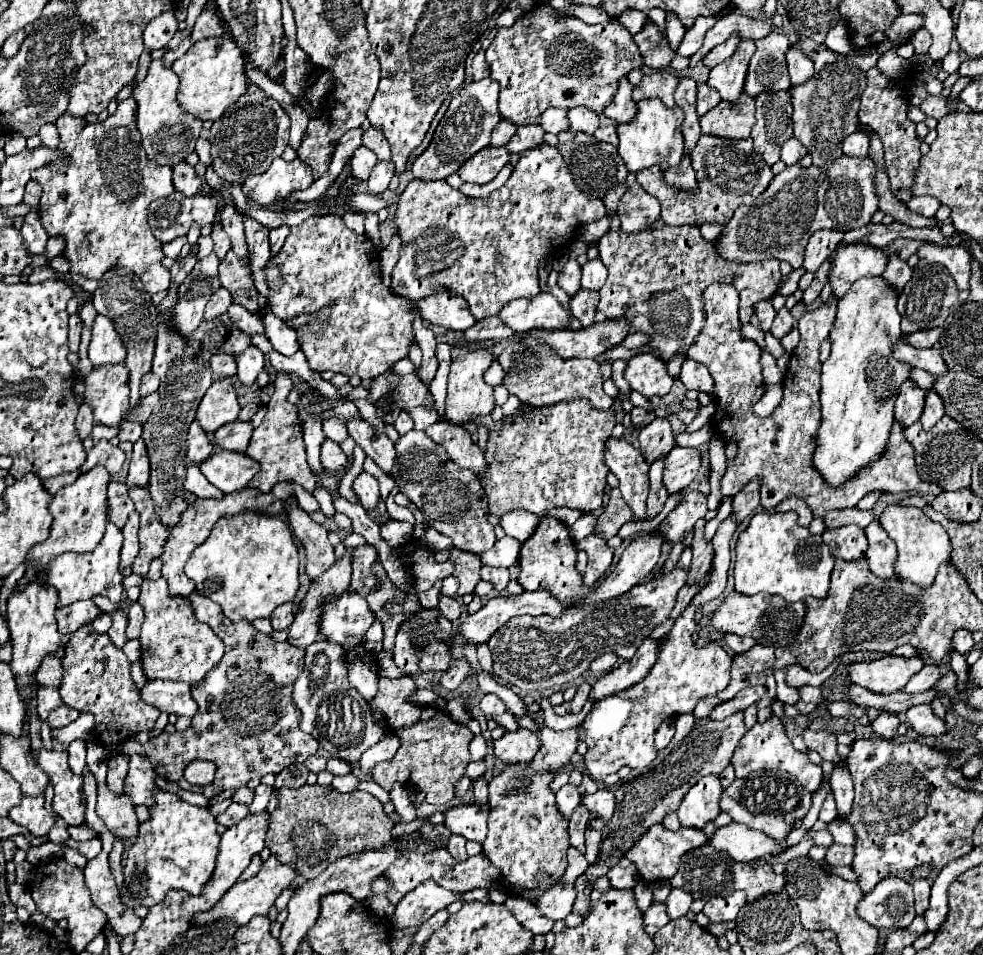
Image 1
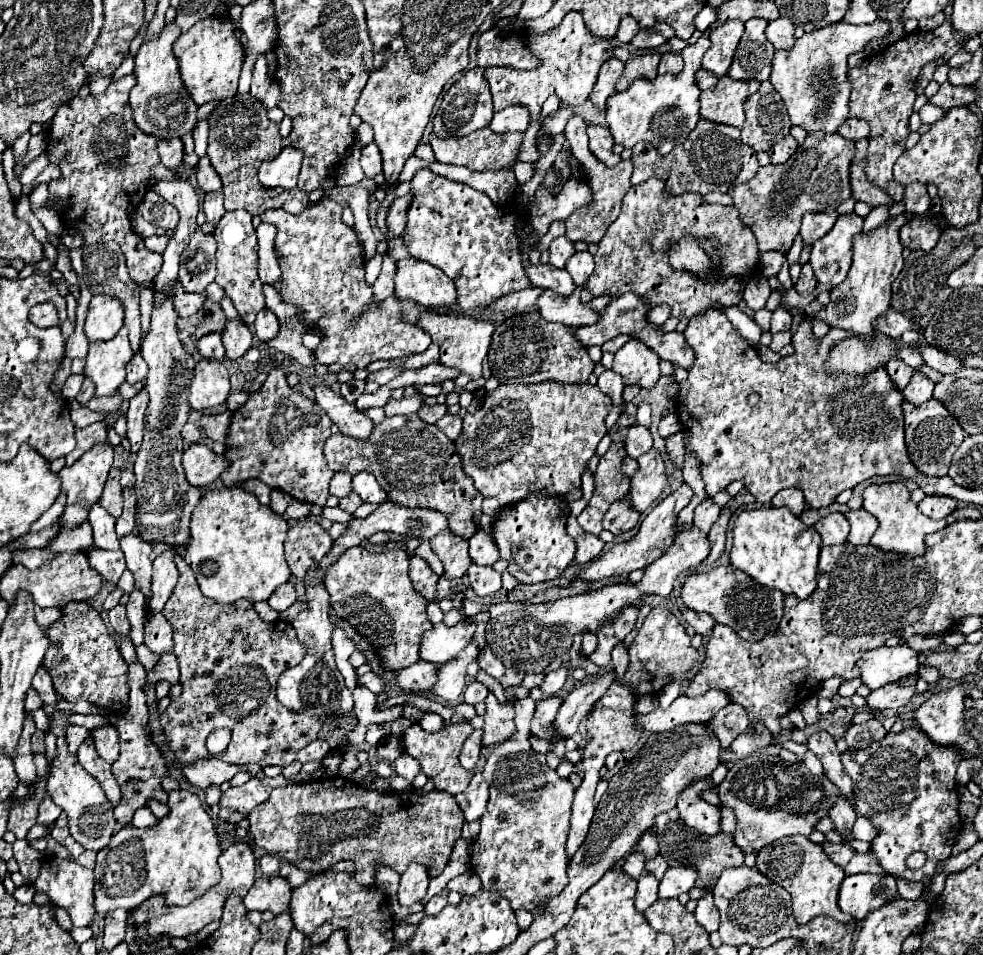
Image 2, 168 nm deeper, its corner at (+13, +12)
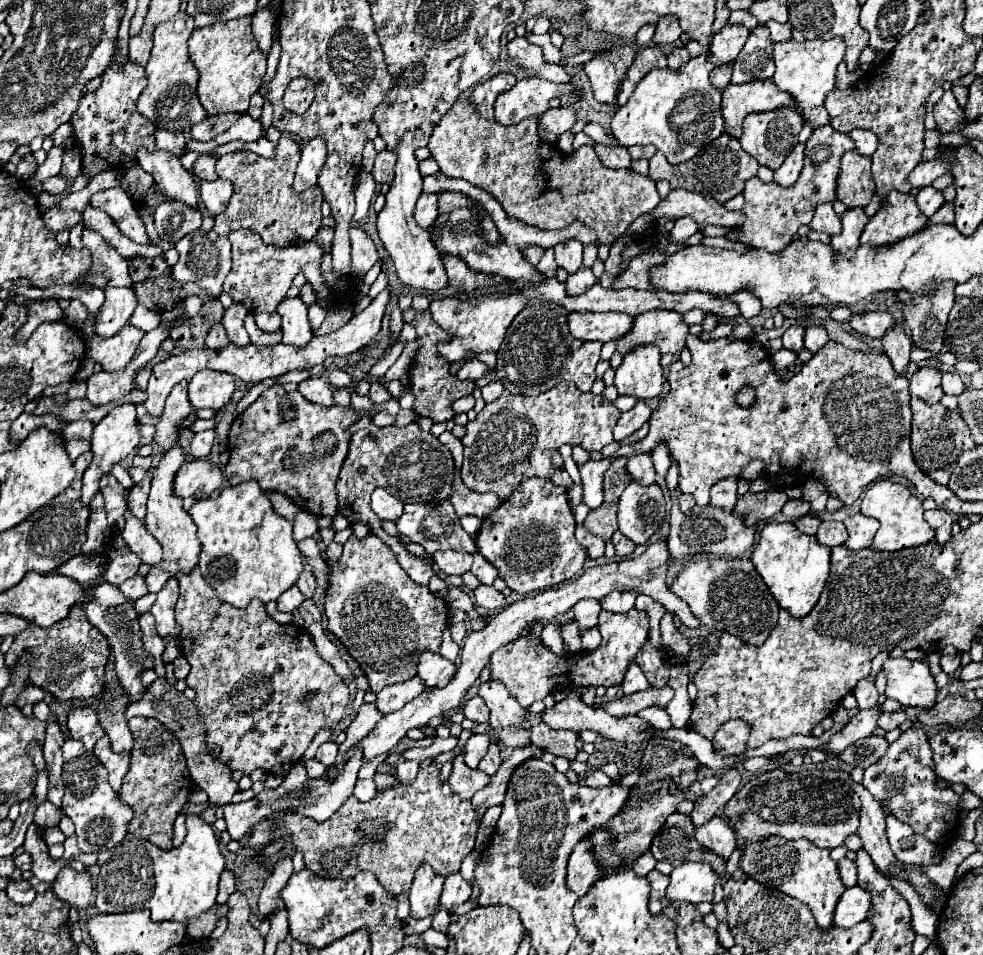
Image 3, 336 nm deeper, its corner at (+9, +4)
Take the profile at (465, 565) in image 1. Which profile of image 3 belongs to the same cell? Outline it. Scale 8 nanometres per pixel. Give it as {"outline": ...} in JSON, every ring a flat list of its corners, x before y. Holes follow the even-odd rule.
{"outline":[[457,551,433,553,433,559,449,575,463,575,463,573,467,573,471,569,471,563,473,563,473,555,457,553]]}

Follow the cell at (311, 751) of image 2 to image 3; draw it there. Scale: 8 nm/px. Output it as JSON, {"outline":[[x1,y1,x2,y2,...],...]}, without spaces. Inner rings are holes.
{"outline":[[327,741,327,743,323,743,319,749,317,749,317,759,323,763,323,765,333,765,335,763,335,757,337,757,337,745,333,743,333,741]]}

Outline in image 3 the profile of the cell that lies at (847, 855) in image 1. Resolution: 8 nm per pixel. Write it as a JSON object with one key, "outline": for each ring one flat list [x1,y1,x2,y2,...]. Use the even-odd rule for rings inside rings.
{"outline":[[847,857,841,859,839,861,839,873,841,873,841,879,843,879,845,887,857,885,857,865,855,865,855,861,851,861]]}

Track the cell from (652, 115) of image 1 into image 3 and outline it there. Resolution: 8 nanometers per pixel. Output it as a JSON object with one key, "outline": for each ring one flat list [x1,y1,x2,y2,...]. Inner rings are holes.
{"outline":[[703,53,699,57,691,57,677,71,665,67,647,73,639,81,627,105,619,107,615,113,611,123,613,137,623,147,655,145,671,165,679,165,695,157,701,147,725,133,721,117,721,89,713,87,709,81,713,69,715,65,709,61,707,53]]}

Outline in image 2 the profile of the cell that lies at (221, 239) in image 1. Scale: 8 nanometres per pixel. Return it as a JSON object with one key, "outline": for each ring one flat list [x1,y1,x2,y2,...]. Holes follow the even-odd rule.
{"outline":[[207,193,203,199,203,211,205,217,211,225,215,225,223,215,225,215,225,207,223,207,223,195,221,193]]}

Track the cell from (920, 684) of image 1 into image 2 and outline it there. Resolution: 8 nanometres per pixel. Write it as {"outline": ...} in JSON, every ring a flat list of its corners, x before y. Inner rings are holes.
{"outline":[[905,677,901,685,885,685,867,697,867,707,869,709,887,709,887,707,899,709,915,695,915,683,917,683,917,677]]}

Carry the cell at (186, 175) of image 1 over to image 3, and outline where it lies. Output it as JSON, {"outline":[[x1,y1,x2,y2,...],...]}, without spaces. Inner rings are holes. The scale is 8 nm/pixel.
{"outline":[[155,129,153,137,155,137,155,145,159,149,165,149,165,151,171,151,177,155,181,155,185,151,185,135,183,133,173,133,167,129]]}

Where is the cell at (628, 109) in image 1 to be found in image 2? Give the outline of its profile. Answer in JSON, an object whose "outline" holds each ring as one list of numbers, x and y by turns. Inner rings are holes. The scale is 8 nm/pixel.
{"outline":[[613,57,613,59,605,61,605,65,599,71,599,77,597,77,597,83,593,87,593,93,589,95,589,99,593,101,593,105,597,109,603,111,607,107,607,99,615,93,615,83,621,77,621,73,623,73,623,63,619,59]]}

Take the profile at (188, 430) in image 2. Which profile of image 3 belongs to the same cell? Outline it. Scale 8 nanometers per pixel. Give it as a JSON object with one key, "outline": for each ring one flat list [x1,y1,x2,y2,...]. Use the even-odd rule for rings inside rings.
{"outline":[[213,429,195,433,193,439,191,439,191,455,193,455,195,459,203,459,203,457,207,457,207,455,211,453,213,441,215,441,215,431,213,431]]}

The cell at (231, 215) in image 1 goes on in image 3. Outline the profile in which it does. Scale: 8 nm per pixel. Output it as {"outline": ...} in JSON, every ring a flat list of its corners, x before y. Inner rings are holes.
{"outline":[[203,153,197,157,197,161,193,163,193,173,205,181,215,181,219,175,215,173,215,163,217,163,217,155,215,153]]}

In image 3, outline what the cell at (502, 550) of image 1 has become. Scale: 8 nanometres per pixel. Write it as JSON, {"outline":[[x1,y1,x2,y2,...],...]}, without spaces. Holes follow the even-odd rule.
{"outline":[[475,553,473,555,475,561,473,561,473,567,471,567,471,573,485,585,493,585,493,581,499,577,499,571,481,555,481,553]]}

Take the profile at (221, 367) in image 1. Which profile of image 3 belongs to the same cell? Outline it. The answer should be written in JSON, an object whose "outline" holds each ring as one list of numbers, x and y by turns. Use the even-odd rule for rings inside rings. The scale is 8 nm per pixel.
{"outline":[[221,323,213,325,213,329,209,329,209,333,207,333,205,347,209,347,209,349,223,349,227,343,229,343,229,339,227,339,225,327]]}

